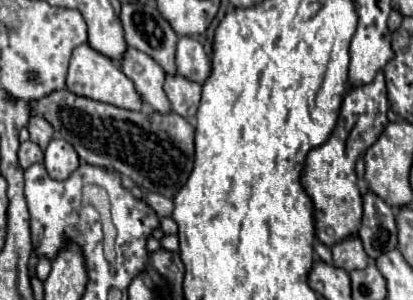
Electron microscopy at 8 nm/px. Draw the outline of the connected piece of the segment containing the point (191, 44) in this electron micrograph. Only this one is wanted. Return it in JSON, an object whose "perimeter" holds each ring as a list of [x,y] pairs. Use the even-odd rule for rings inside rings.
{"perimeter":[[[183,36],[177,42],[175,62],[177,62],[177,72],[191,82],[205,84],[205,80],[211,76],[211,58],[205,54],[197,38]]]}

